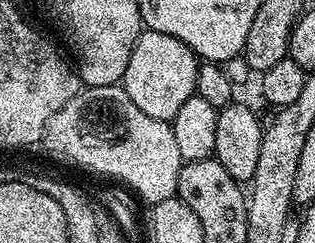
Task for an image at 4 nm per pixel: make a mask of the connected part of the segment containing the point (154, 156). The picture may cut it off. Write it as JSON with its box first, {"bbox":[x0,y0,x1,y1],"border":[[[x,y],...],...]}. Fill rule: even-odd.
{"bbox":[42,84,182,206],"border":[[[123,84],[81,88],[80,93],[74,95],[74,99],[70,99],[70,103],[66,103],[66,107],[54,115],[54,119],[50,119],[42,145],[54,156],[72,165],[81,165],[100,177],[113,177],[113,182],[127,187],[141,202],[148,201],[149,206],[177,196],[182,162],[172,126],[167,121],[150,119],[146,111],[138,111],[138,107],[134,107],[134,99],[126,95]],[[103,101],[108,105],[116,105],[117,115],[124,120],[124,134],[117,141],[112,137],[95,137],[84,130],[88,125],[87,113],[91,111],[92,105],[100,105]]]}

